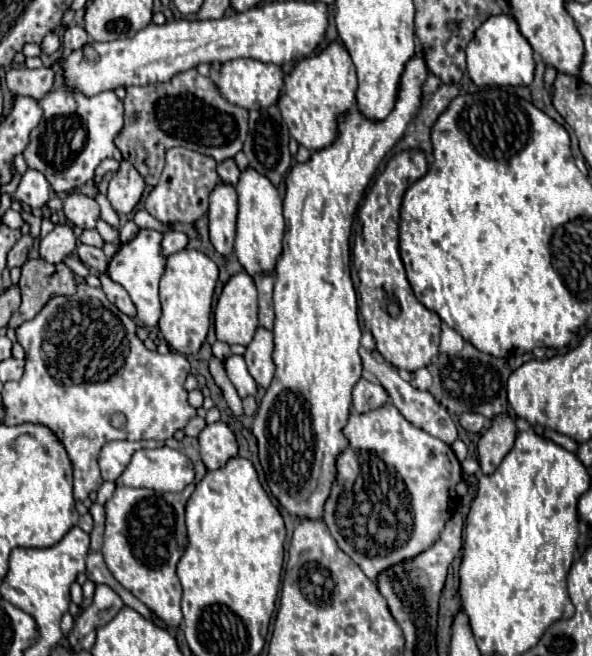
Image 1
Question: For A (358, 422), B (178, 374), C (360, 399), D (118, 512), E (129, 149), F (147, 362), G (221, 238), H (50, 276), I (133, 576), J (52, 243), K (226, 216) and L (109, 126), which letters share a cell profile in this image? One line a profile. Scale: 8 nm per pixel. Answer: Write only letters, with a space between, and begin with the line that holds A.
A
B F
C
D I
E
G K
H
J
L

